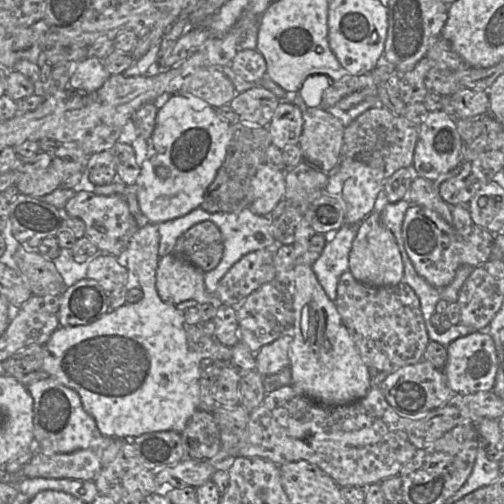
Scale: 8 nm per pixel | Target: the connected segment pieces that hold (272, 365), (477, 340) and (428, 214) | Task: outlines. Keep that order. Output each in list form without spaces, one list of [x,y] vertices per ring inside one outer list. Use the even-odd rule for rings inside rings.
[[[291,332],[285,333],[256,353],[256,370],[263,376],[280,372],[290,365],[289,348],[293,340]]]
[[[474,331],[459,337],[447,346],[448,360],[442,369],[454,393],[472,394],[490,391],[494,387],[498,360],[494,341],[486,331]]]
[[[409,205],[403,223],[404,247],[416,272],[439,290],[453,281],[461,266],[476,268],[489,261],[495,237],[474,223],[470,235],[462,237],[436,212],[418,205]]]

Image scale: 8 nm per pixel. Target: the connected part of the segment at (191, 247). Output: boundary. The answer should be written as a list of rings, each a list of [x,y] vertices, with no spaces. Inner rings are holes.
[[[204,220],[184,232],[174,248],[174,253],[192,263],[203,273],[215,269],[224,252],[221,231],[212,221]]]

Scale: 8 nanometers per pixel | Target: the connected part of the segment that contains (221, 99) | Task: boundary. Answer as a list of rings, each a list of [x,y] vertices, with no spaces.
[[[219,67],[199,68],[184,79],[183,89],[217,109],[230,104],[236,89],[230,78]]]

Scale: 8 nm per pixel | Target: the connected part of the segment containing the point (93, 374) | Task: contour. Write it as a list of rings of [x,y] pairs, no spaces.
[[[147,222],[139,227],[118,259],[129,271],[130,287],[141,288],[142,299],[109,310],[88,325],[59,326],[45,345],[43,370],[47,376],[79,394],[85,411],[94,418],[104,436],[127,439],[149,432],[181,433],[199,408],[202,369],[198,356],[188,346],[184,313],[176,305],[162,301],[156,289],[160,259],[158,225]]]

